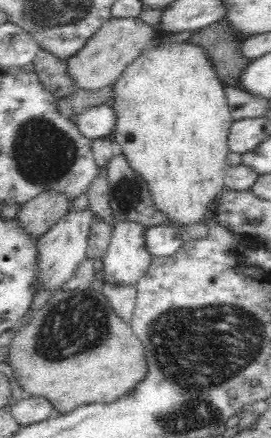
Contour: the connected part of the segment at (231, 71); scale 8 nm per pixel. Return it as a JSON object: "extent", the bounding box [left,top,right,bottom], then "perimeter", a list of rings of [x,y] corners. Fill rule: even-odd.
{"extent":[187,20,251,88],"perimeter":[[[225,20],[194,31],[187,39],[187,43],[199,45],[207,51],[217,77],[224,84],[231,84],[239,88],[243,70],[251,62],[246,60],[239,51],[239,44],[242,41],[241,36],[233,33]]]}

